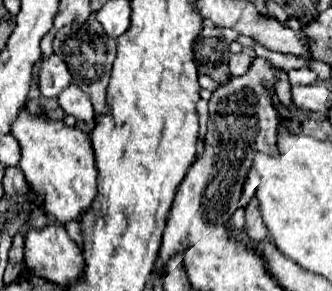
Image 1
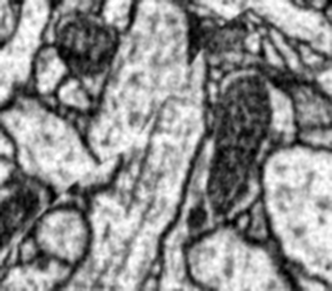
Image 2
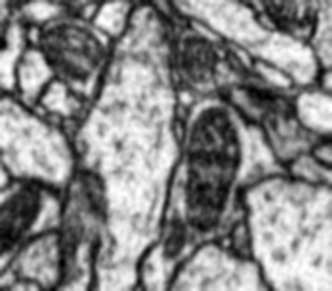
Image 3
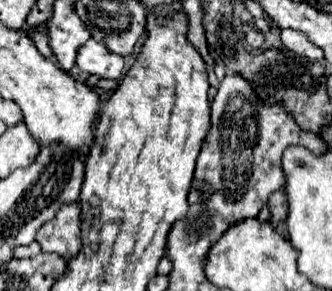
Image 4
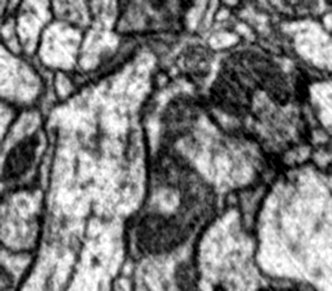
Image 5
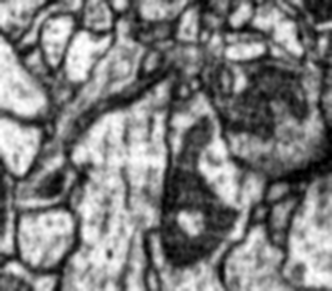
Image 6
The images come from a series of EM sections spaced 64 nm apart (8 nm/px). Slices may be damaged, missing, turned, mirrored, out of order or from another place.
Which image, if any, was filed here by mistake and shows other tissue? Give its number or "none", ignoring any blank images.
none

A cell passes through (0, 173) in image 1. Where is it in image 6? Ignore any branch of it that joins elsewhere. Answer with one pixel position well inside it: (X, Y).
(17, 144)

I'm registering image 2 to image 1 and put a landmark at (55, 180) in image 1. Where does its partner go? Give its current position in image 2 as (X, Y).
(55, 178)

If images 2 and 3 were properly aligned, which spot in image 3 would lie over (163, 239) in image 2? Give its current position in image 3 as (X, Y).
(141, 262)

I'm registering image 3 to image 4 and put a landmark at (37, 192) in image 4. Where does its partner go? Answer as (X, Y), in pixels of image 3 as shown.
(14, 216)

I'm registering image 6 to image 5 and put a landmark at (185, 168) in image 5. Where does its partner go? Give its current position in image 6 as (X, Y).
(204, 189)

